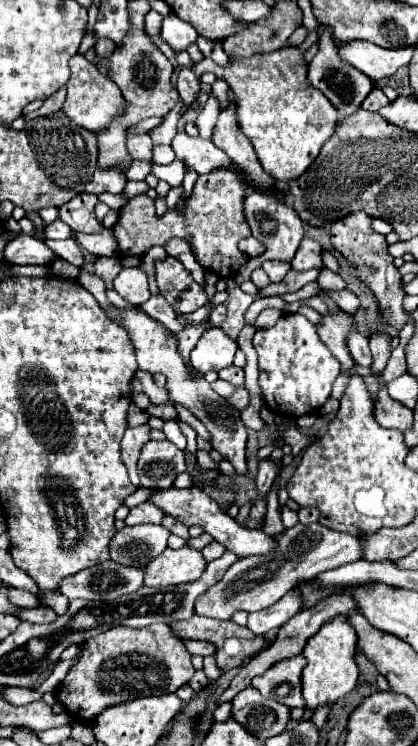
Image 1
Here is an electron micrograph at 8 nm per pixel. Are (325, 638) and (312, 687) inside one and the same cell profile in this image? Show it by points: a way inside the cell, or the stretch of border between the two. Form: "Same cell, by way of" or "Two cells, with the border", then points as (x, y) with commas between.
Same cell, by way of (322, 663)

